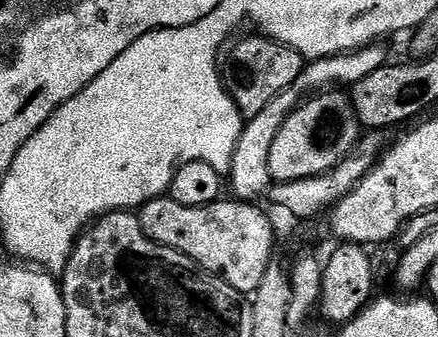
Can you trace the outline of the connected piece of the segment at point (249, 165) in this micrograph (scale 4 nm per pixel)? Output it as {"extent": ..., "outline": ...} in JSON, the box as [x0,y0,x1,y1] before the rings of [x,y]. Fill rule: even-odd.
{"extent":[227,41,390,201],"outline":[[[378,41],[370,43],[367,47],[360,47],[358,51],[350,51],[343,55],[332,55],[322,59],[313,59],[306,62],[299,77],[267,105],[260,113],[248,116],[247,122],[241,128],[241,137],[235,147],[233,160],[227,172],[227,183],[233,186],[233,191],[238,200],[257,201],[260,195],[268,189],[274,182],[271,177],[271,145],[275,137],[279,137],[279,129],[283,129],[283,121],[306,97],[312,97],[323,91],[332,91],[334,89],[351,89],[363,77],[370,73],[375,73],[375,69],[386,66],[390,62],[389,55],[385,52],[384,42]]]}

